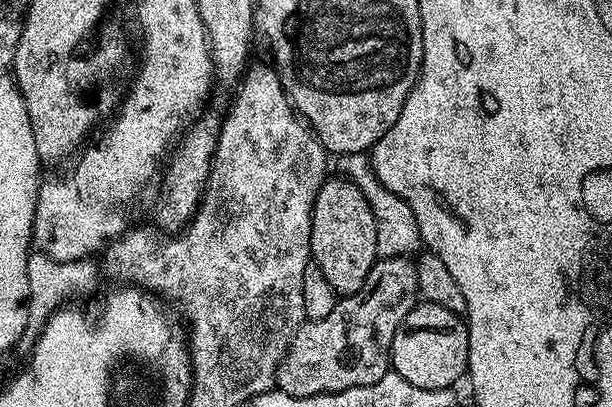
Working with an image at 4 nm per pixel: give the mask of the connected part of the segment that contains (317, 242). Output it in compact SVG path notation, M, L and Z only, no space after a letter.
M328 176L321 191L317 191L311 212L311 261L321 267L321 275L325 275L336 295L348 297L361 291L378 257L377 219L373 219L365 195L346 177Z

